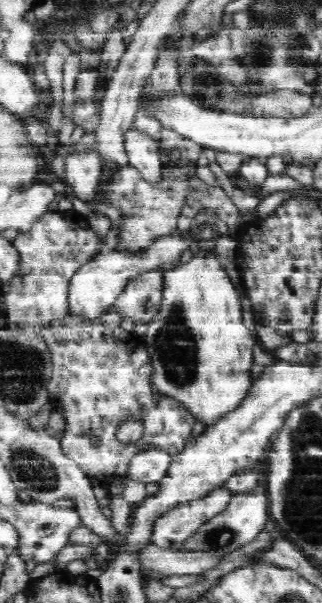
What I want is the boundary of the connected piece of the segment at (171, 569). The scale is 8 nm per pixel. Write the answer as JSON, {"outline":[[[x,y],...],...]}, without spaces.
{"outline":[[[151,543],[139,550],[136,556],[139,558],[143,570],[159,572],[164,576],[203,574],[216,569],[215,567],[221,561],[221,555],[161,549]]]}

